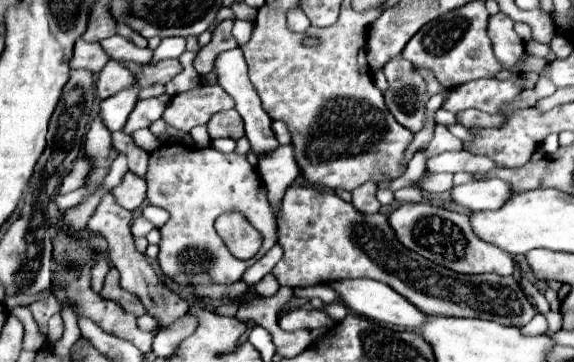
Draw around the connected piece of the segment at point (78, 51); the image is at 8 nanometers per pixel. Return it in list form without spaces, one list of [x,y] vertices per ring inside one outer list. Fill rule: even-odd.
[[[79,37],[75,41],[73,55],[69,59],[69,67],[71,69],[89,69],[93,73],[99,73],[107,61],[109,61],[109,57],[105,55],[105,51],[101,49],[99,43],[87,43]]]

